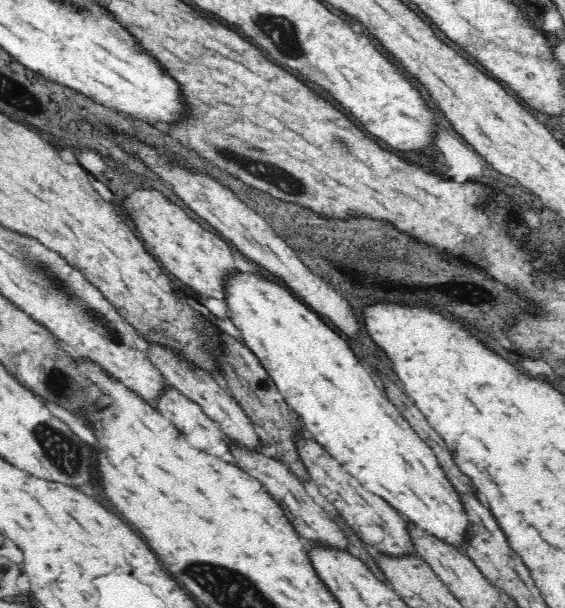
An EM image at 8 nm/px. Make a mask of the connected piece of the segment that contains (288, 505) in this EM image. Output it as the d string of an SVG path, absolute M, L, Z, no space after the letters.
M226 435L224 438L227 441L227 445L229 445L229 452L233 455L234 464L263 483L267 493L283 509L285 518L289 523L293 524L296 532L299 532L305 539L318 540L322 544L338 548L339 550L346 550L348 548L347 536L339 529L336 521L329 519L329 516L321 509L321 506L317 505L317 502L313 501L313 498L305 492L305 487L290 470L290 466L287 466L287 464L275 457L269 458L269 456L261 454L259 449L253 448L251 450L250 448L245 448Z

